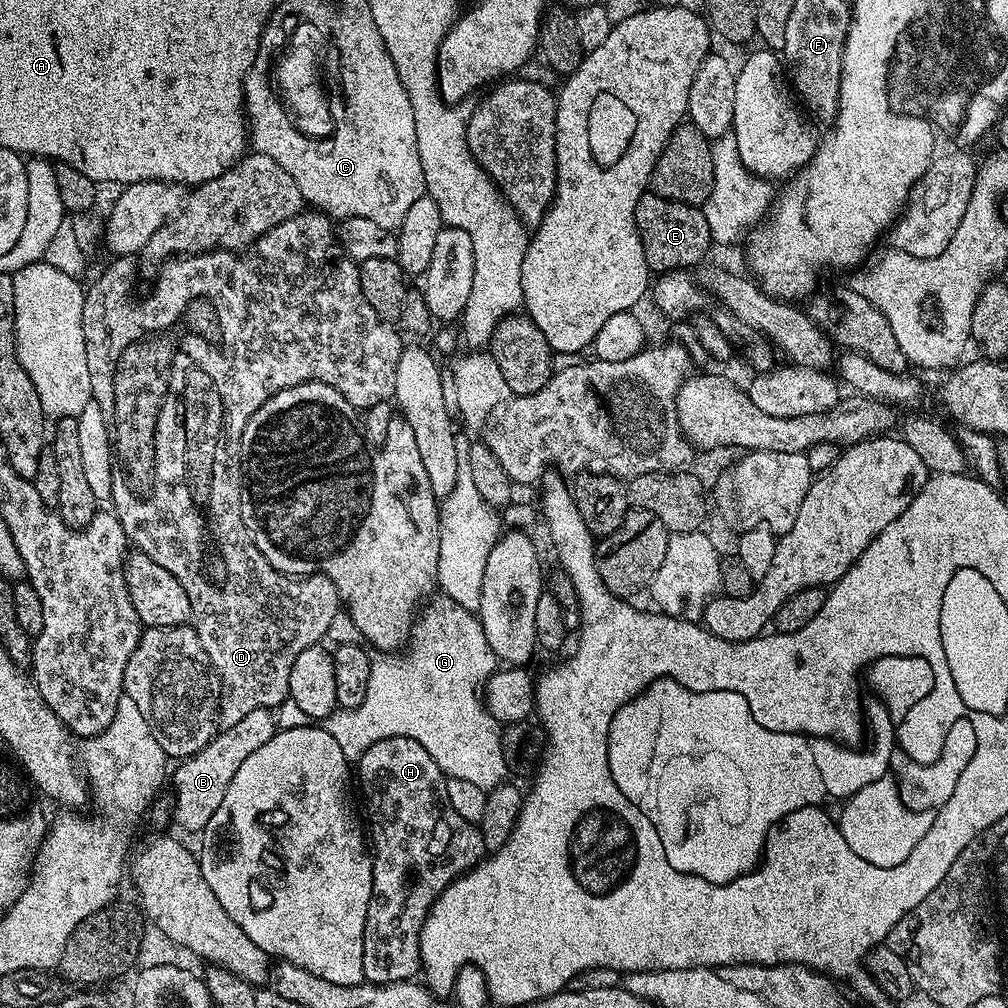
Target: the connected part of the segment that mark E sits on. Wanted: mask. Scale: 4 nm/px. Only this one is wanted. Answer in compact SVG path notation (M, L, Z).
M651 190L645 191L638 198L638 206L634 210L636 233L642 242L642 250L646 254L648 271L652 274L692 270L692 267L713 247L710 226L706 226L703 211L695 204L674 202L670 198L662 198Z

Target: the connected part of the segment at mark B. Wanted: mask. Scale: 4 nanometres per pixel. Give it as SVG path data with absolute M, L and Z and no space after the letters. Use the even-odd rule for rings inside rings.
M267 707L255 708L243 713L239 718L231 721L228 728L213 736L211 742L193 756L187 757L176 768L176 777L171 777L170 788L176 791L174 800L174 820L177 820L188 832L203 833L206 822L214 818L214 810L222 806L222 798L226 798L226 790L230 782L234 782L234 774L238 774L238 766L254 754L261 746L266 746L270 738L278 731L276 720L271 716Z

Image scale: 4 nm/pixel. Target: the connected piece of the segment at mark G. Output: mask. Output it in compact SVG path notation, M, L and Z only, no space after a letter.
M443 594L433 595L423 605L422 611L416 617L416 623L412 625L412 634L409 636L408 643L402 652L404 657L401 660L392 660L396 658L373 659L370 686L366 686L366 698L362 702L362 706L358 706L354 712L348 712L345 708L336 708L332 713L324 717L322 727L326 730L326 734L330 734L330 738L334 738L334 742L338 742L342 754L349 762L359 761L362 753L370 746L374 746L374 742L382 742L386 738L410 738L414 742L418 742L418 746L422 746L426 750L426 754L430 754L430 758L434 758L434 762L438 762L438 766L444 771L445 777L462 778L462 782L471 782L473 786L485 790L491 790L505 783L509 770L502 754L502 738L500 737L502 726L488 713L483 695L481 695L482 689L487 685L493 672L497 671L498 661L496 655L490 650L490 642L486 642L486 634L482 630L479 619L473 613L471 616L467 612L468 610L465 605L454 603L449 596Z

